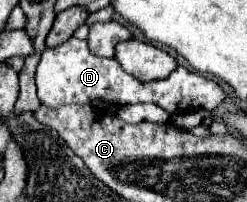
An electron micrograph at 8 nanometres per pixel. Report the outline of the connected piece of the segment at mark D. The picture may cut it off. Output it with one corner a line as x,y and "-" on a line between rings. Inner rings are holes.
70,38
58,48
46,48
36,66
36,86
38,98
42,104
50,108
58,108
64,104
90,104
92,100
108,100
116,104
144,104
152,102
164,108
168,114
186,112
186,110
214,110
222,100
224,92
214,82
200,74
188,72
184,66
178,66
168,78
156,82
138,82
134,76
126,76
124,68
118,66
116,58
100,58
88,50
86,40

